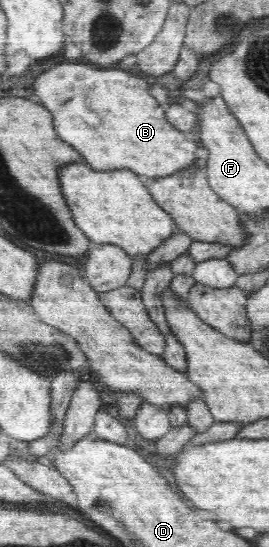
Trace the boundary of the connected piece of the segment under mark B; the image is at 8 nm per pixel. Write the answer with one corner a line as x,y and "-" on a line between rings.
58,63
34,81
36,100
52,114
58,137
76,149
84,163
97,171
130,169
144,180
170,177
195,166
194,151
198,148
165,118
166,112
149,92
149,87
144,79
122,69
96,69
84,63

